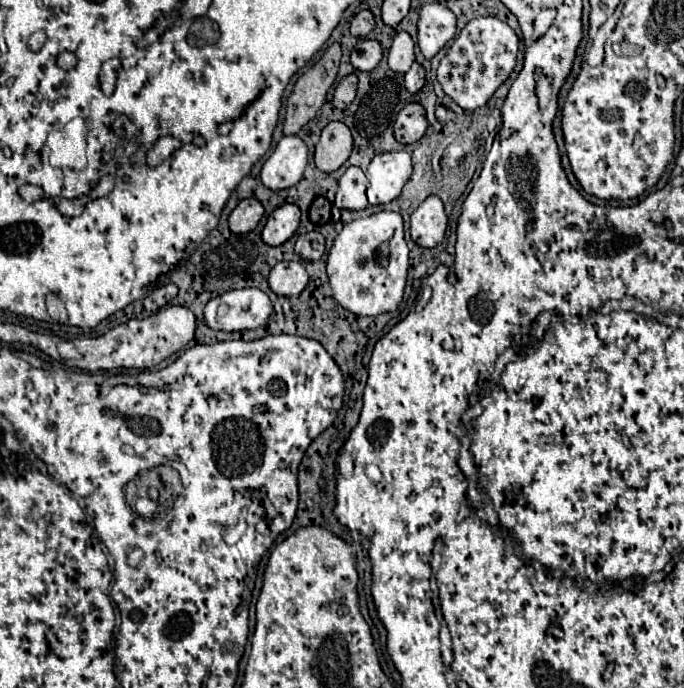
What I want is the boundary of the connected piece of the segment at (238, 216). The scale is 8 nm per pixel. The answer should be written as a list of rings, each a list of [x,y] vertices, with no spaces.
[[[247,198],[247,200],[241,200],[237,204],[237,208],[231,212],[229,216],[229,228],[235,232],[235,234],[243,234],[243,232],[251,232],[259,220],[263,216],[263,206],[257,198]]]

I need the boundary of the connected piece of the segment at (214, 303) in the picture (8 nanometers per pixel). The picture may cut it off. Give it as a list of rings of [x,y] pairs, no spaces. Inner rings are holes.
[[[259,288],[235,289],[209,301],[205,322],[213,330],[251,330],[263,326],[271,312],[271,300]]]

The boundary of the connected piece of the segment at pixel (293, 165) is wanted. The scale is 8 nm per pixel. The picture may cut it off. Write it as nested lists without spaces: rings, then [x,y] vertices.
[[[283,136],[261,168],[261,182],[271,190],[295,186],[307,168],[309,152],[299,136]]]

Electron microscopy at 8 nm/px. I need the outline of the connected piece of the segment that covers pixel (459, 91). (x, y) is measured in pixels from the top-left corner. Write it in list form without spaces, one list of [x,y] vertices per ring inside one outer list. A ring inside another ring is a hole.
[[[481,16],[471,20],[453,40],[449,52],[437,68],[437,80],[443,92],[463,110],[485,106],[495,90],[509,78],[515,68],[519,50],[517,34],[495,16]]]

